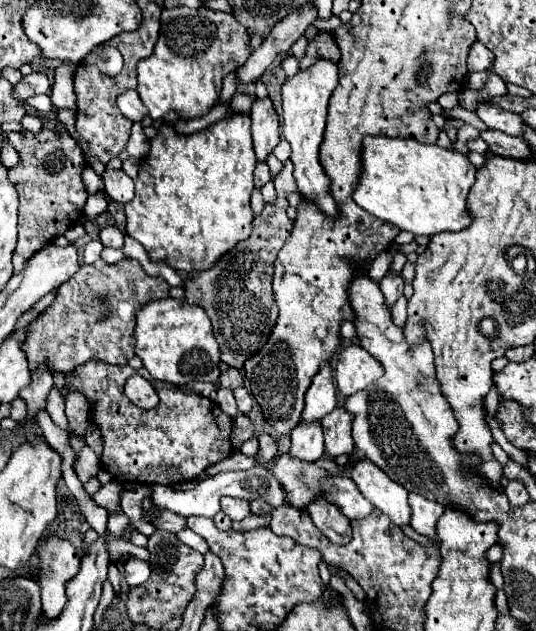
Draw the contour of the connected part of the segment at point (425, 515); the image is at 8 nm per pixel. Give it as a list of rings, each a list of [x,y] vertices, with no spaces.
[[[409,493],[409,505],[413,509],[411,515],[411,527],[421,533],[427,535],[431,539],[437,541],[435,535],[435,523],[443,513],[443,507],[437,501],[429,501],[427,497],[421,497],[419,493]]]

